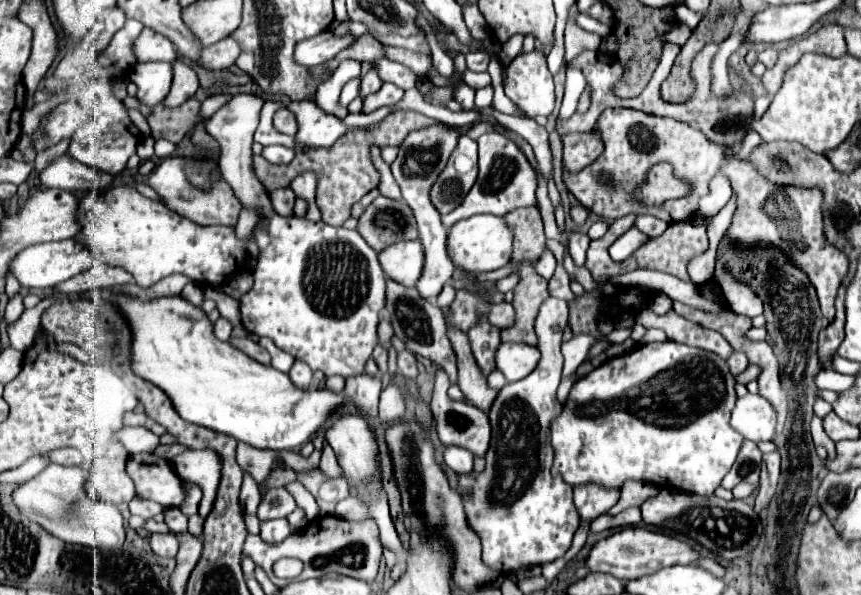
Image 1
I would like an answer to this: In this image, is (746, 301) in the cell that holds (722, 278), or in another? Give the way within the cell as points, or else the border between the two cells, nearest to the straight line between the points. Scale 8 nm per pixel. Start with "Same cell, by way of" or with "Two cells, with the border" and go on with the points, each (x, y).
Same cell, by way of (734, 291)

